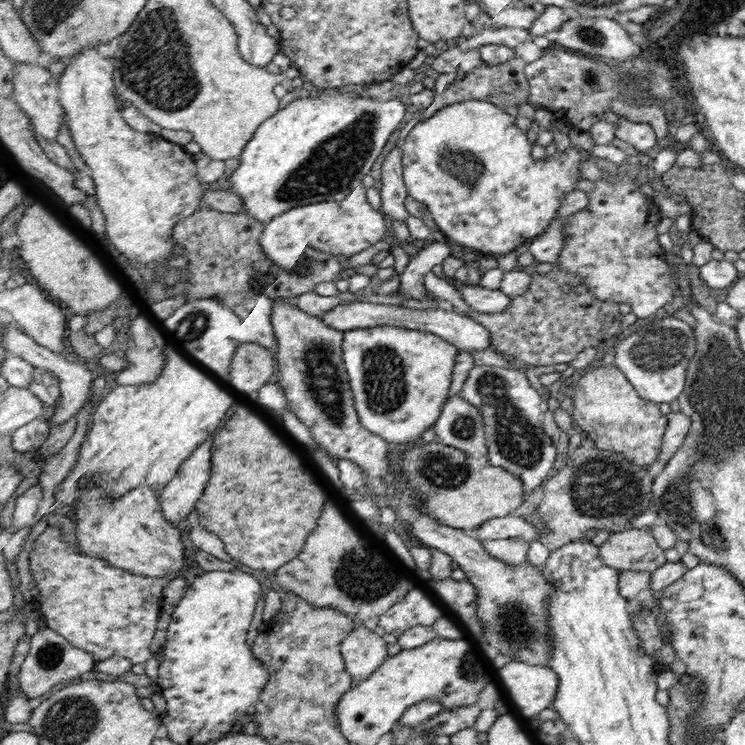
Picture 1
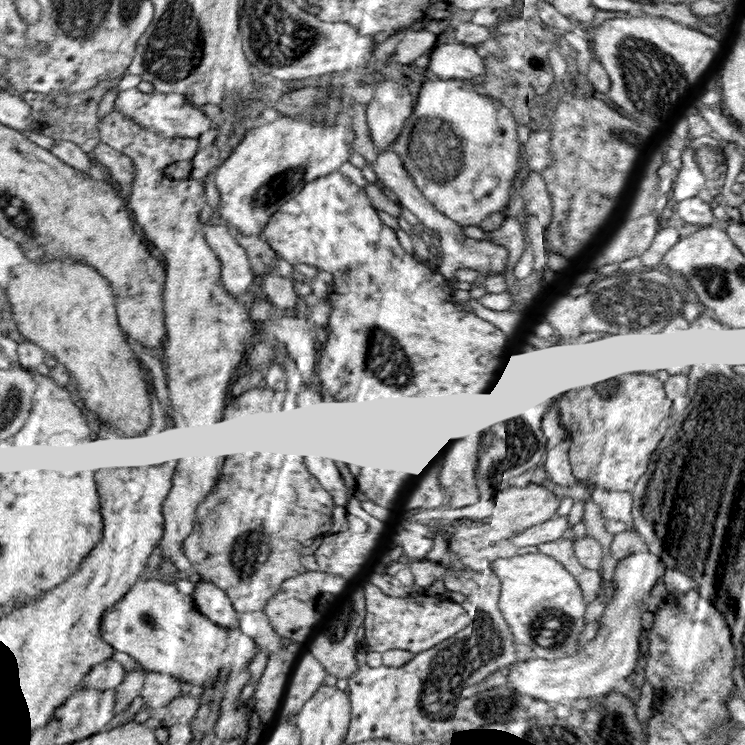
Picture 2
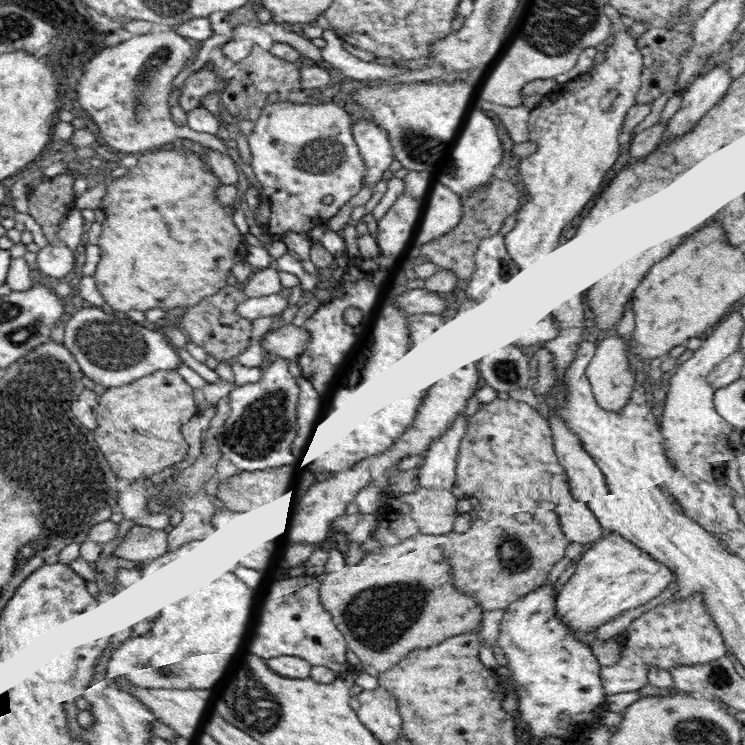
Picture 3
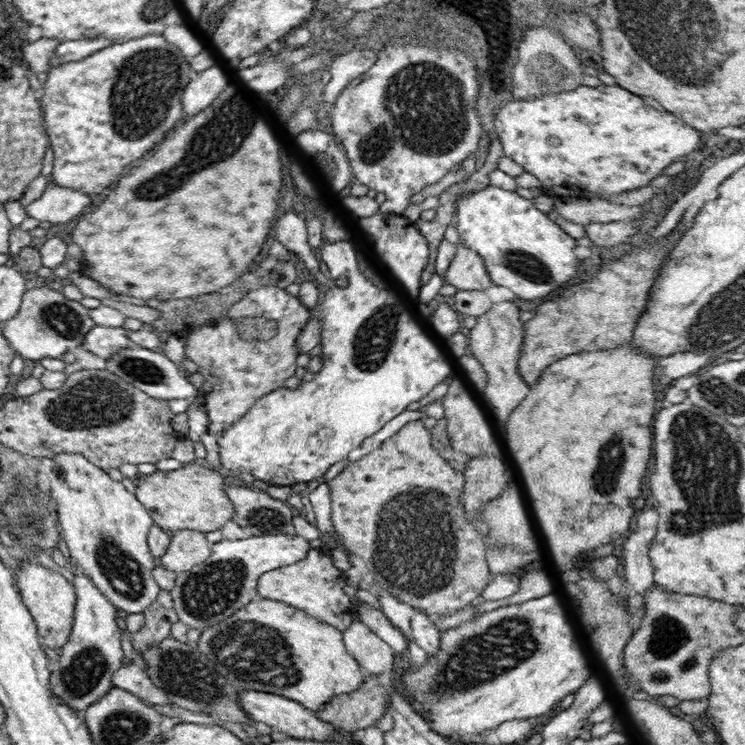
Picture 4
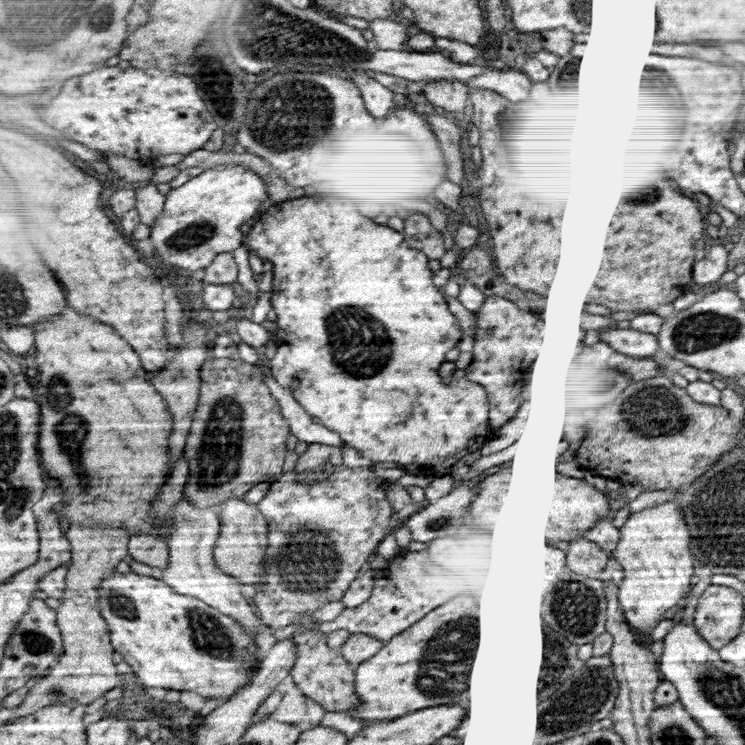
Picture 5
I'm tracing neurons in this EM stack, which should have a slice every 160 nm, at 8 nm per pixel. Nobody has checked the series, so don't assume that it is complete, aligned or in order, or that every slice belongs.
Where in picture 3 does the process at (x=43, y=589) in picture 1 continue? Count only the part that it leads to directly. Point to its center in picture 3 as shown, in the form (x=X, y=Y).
(x=681, y=633)

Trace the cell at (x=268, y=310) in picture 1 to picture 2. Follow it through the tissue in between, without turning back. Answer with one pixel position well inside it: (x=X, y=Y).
(x=240, y=273)

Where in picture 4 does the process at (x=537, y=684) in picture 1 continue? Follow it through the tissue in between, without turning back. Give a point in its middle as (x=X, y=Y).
(x=106, y=528)

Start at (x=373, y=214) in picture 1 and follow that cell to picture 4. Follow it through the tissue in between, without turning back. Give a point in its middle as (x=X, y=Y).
(x=384, y=344)

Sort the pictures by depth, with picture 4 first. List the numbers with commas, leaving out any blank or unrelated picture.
4, 5, 2, 3, 1

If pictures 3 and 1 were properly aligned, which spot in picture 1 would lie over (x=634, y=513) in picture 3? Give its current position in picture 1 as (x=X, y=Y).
(x=122, y=485)

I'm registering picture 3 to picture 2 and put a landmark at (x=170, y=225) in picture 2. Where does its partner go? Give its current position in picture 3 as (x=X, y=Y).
(x=559, y=202)

